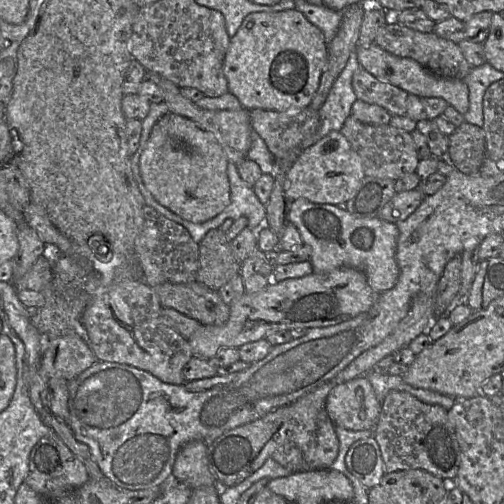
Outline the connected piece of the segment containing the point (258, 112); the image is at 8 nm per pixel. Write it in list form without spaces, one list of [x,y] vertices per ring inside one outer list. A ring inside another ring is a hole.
[[[311,106],[286,112],[254,108],[249,115],[252,130],[264,140],[275,159],[287,156],[320,126],[319,112]]]

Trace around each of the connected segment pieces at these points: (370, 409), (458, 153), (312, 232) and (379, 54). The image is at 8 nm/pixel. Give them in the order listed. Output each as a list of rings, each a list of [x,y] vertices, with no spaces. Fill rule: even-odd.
[[[365,376],[336,385],[326,398],[325,408],[336,427],[351,431],[376,426],[381,403]]]
[[[464,122],[448,136],[447,154],[440,158],[466,175],[478,175],[486,152],[485,132],[482,127]]]
[[[306,199],[290,201],[288,220],[300,232],[305,244],[310,246],[310,261],[315,273],[327,273],[337,268],[349,267],[362,271],[371,289],[383,293],[395,286],[399,278],[399,267],[396,261],[396,247],[399,231],[396,224],[373,218],[359,218],[349,213],[344,206],[312,203]]]
[[[375,42],[368,46],[358,46],[357,58],[360,67],[380,81],[392,84],[419,97],[442,98],[459,113],[465,114],[469,108],[469,89],[463,80],[447,79],[435,76],[421,64],[411,58],[393,55]]]

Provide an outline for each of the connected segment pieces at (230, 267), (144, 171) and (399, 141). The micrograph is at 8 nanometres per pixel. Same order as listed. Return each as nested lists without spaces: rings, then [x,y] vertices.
[[[221,229],[209,230],[198,245],[199,270],[196,282],[217,291],[239,274],[240,263]]]
[[[167,113],[152,127],[140,156],[140,173],[145,187],[163,207],[182,219],[202,223],[220,214],[231,201],[227,173],[229,160],[215,136],[183,116]]]
[[[352,115],[347,117],[340,132],[350,142],[352,149],[360,155],[366,176],[397,180],[405,175],[415,173],[420,157],[409,132],[391,124],[365,124]]]

